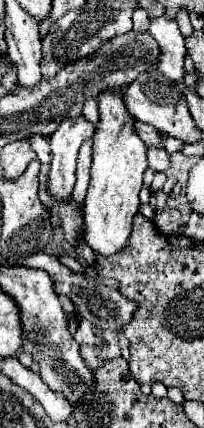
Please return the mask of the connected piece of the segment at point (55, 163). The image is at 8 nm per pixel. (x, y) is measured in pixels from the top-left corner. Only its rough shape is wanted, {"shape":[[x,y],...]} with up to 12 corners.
{"shape":[[70,118],[50,136],[48,194],[70,200],[78,148],[94,134]]}

